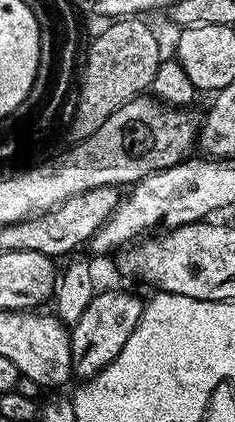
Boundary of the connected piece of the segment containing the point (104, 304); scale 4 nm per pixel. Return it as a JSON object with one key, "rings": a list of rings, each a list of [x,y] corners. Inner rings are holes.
{"rings":[[[106,289],[95,292],[88,307],[70,329],[70,350],[72,351],[72,374],[79,382],[90,380],[102,370],[105,365],[112,363],[116,355],[128,343],[128,335],[140,323],[143,298],[134,293],[125,293],[122,289]]]}

